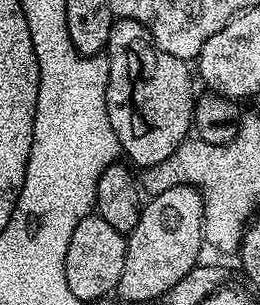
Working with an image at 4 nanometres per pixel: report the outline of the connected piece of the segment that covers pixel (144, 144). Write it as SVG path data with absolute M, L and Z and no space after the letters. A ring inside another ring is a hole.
M128 18L111 26L105 57L109 60L109 124L117 132L122 153L139 168L161 164L193 130L197 90L191 87L192 67L182 58L169 56L155 43L150 30Z

